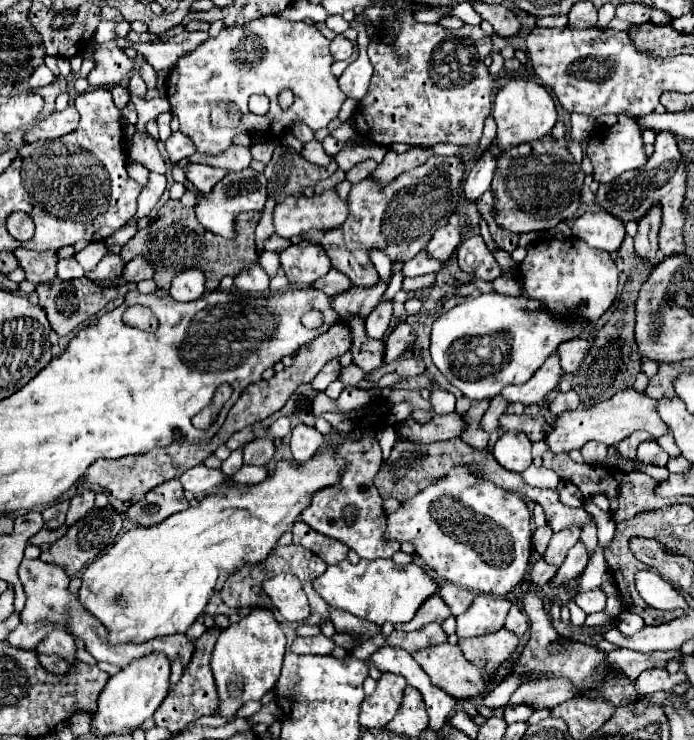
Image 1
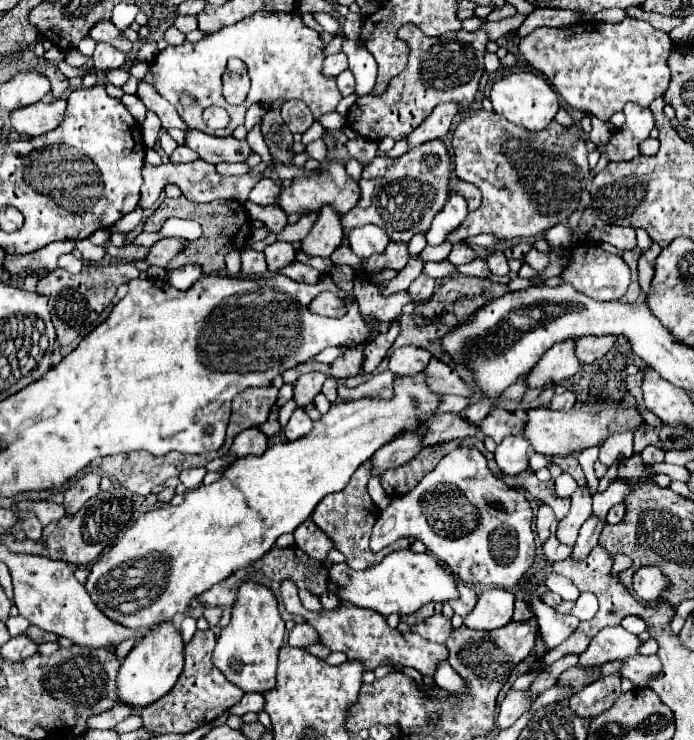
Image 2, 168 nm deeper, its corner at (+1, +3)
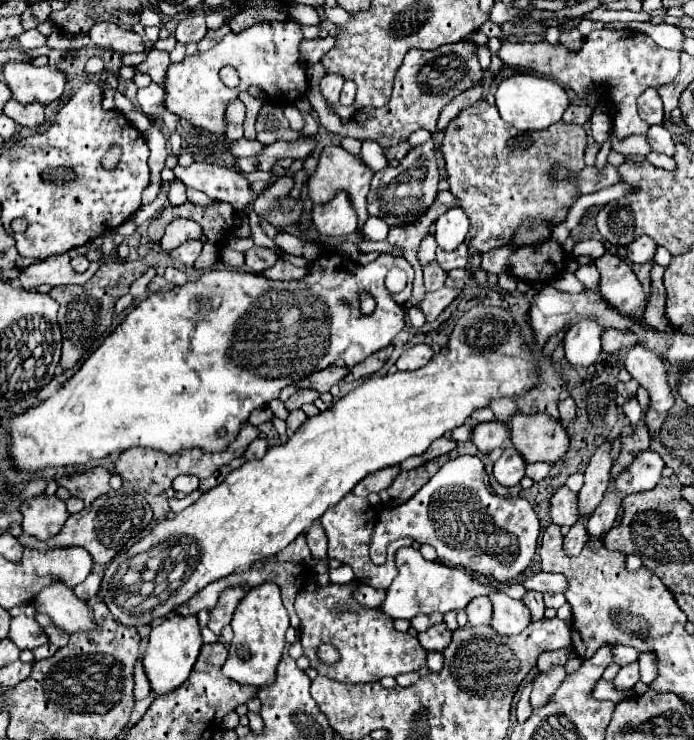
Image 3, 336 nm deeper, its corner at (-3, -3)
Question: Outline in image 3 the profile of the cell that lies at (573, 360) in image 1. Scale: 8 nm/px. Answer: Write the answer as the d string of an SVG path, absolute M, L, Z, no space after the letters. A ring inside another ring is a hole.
M605 331L603 333L603 351L615 353L625 347L633 347L637 343L633 331Z

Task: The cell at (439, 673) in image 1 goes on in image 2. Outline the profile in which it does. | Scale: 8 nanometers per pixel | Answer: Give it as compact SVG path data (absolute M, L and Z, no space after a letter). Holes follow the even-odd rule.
M281 581L279 591L281 591L281 597L283 597L283 603L285 603L287 611L305 617L305 621L311 623L317 629L323 645L327 645L331 651L343 651L349 659L361 659L369 671L373 671L375 667L385 665L389 661L389 663L395 663L395 665L413 667L421 675L431 675L433 677L435 671L437 671L437 665L447 661L447 647L445 645L423 641L423 637L419 637L413 631L399 633L397 629L389 629L387 623L385 623L385 617L371 611L371 609L359 609L355 605L345 603L339 609L321 611L317 615L317 613L309 613L307 609L303 609L303 605L299 601L299 595L297 595L299 589L295 589L293 581Z

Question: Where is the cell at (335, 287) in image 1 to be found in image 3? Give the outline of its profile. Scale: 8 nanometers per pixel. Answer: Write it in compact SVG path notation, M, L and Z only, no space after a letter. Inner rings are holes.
M277 261L273 267L269 267L267 271L263 271L263 275L267 279L275 279L275 281L293 281L293 279L303 279L307 273L305 267L295 267L289 261Z

